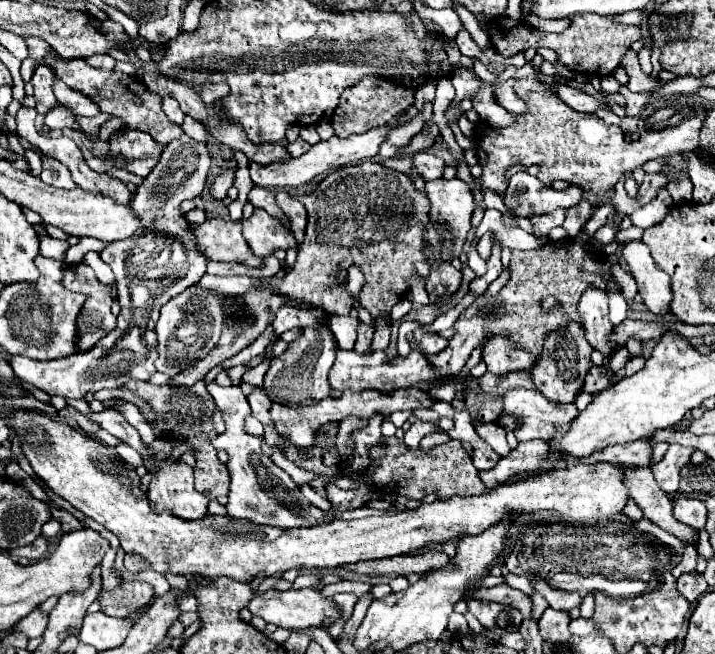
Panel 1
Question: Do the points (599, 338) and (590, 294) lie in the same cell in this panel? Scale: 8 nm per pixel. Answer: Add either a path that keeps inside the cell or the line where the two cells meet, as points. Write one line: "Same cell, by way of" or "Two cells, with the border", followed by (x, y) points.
Same cell, by way of (599, 321)

